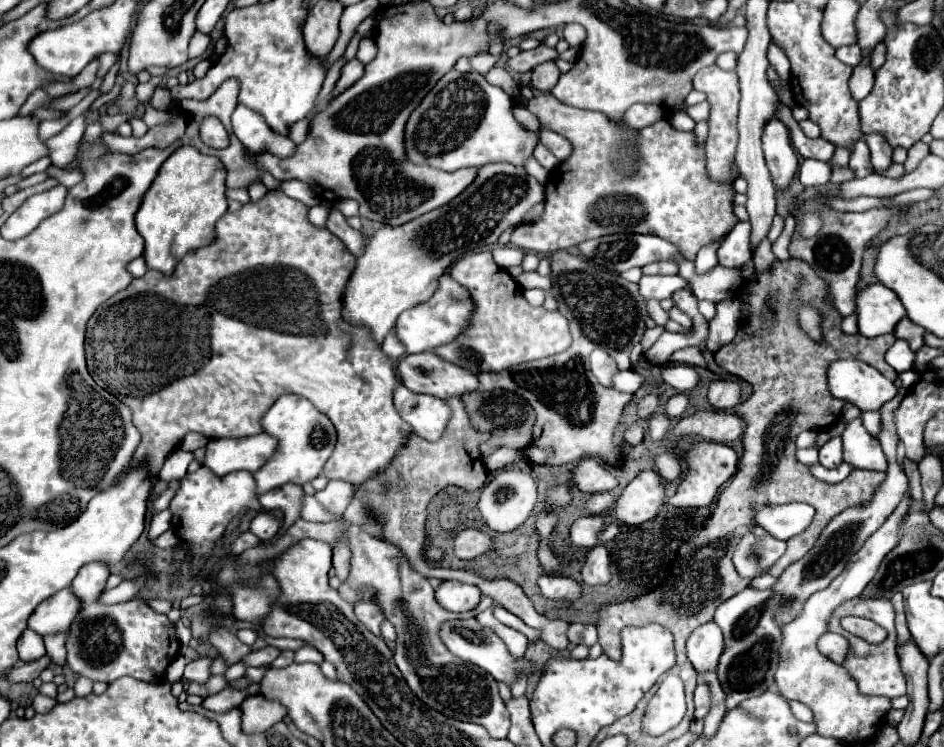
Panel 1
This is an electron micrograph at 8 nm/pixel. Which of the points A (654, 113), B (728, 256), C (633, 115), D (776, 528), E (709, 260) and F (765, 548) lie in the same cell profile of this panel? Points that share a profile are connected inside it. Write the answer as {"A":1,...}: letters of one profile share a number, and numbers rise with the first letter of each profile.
{"A":1,"B":2,"C":1,"D":3,"E":4,"F":5}

